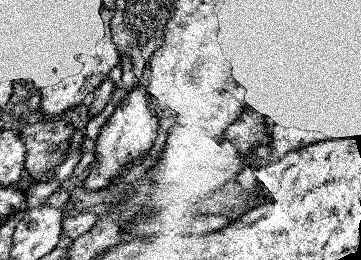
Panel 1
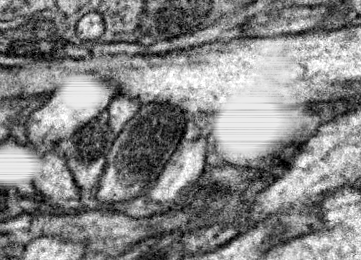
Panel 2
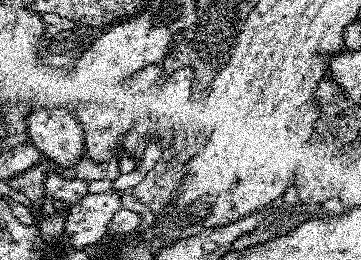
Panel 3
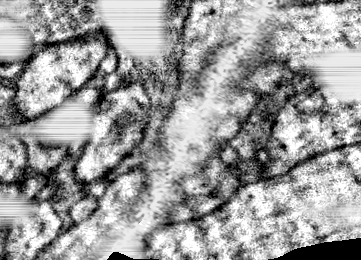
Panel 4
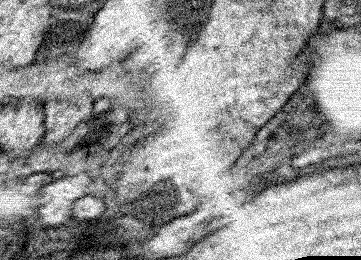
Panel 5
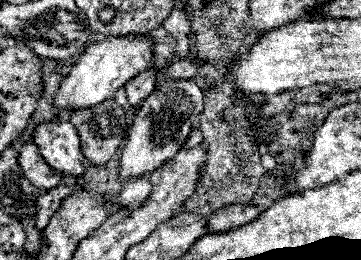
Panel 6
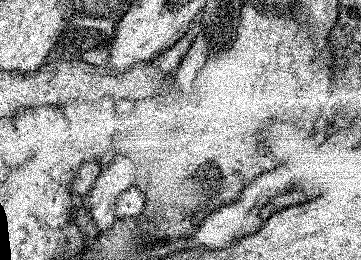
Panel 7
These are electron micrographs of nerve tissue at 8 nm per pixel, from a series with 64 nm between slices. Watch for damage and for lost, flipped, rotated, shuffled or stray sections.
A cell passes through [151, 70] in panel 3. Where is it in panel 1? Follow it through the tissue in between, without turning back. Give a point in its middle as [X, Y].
[104, 93]

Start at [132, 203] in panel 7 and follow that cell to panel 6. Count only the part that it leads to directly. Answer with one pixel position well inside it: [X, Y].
[137, 192]

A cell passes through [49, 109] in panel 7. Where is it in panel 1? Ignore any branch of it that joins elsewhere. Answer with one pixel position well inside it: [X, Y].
[1, 157]

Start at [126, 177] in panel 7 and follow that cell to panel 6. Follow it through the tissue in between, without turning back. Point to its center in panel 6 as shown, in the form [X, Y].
[83, 212]

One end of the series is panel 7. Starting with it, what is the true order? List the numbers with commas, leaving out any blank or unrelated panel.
7, 5, 3, 1, 4, 6, 2

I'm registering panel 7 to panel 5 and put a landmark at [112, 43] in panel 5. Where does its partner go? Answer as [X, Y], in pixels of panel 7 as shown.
[136, 52]

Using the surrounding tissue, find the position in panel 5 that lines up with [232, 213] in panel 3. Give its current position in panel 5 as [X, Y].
[199, 200]

